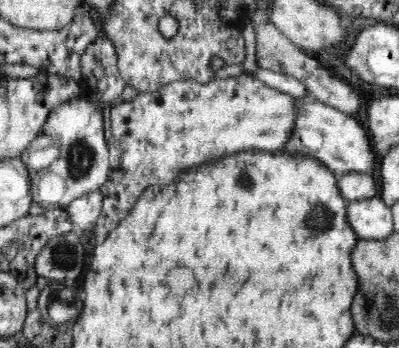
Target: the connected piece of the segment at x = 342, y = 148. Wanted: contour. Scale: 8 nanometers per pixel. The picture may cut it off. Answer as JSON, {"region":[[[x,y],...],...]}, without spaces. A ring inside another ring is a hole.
{"region":[[[308,94],[294,98],[293,111],[293,128],[280,149],[285,155],[317,160],[317,163],[324,164],[337,178],[350,172],[372,174],[375,152],[368,131],[355,117]]]}

